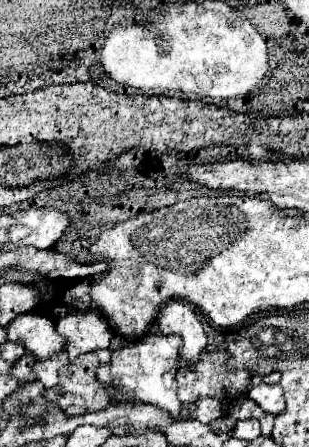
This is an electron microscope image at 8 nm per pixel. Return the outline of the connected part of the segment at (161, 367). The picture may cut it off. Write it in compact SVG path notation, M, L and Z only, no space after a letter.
M146 334L136 342L130 342L124 348L112 352L112 360L98 368L98 380L108 386L116 386L114 402L146 402L154 404L174 420L180 420L182 402L178 400L178 384L176 384L176 370L178 370L178 348L180 338L176 334Z

